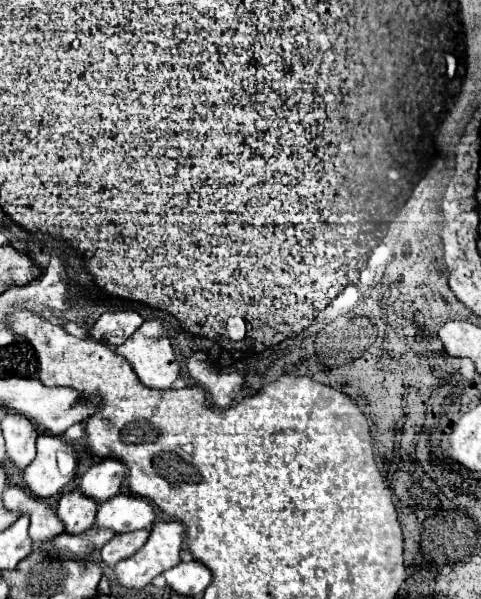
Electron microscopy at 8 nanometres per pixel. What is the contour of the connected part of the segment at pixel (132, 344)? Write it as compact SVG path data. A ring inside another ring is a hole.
M144 321L144 325L140 325L140 329L126 343L116 347L116 353L130 361L136 375L140 377L140 381L146 387L170 389L172 383L176 379L180 379L182 371L180 371L180 365L176 361L176 353L174 353L174 347L170 343L168 329L162 325L162 321Z

